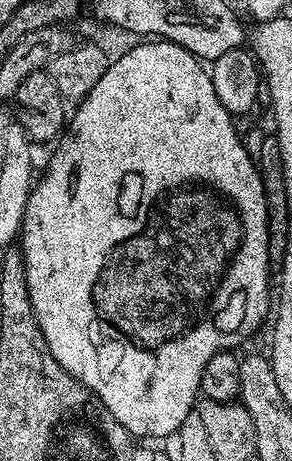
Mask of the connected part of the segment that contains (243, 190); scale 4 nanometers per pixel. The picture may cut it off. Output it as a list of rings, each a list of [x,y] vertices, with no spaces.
[[[144,40],[141,42],[144,43],[141,46],[134,47],[133,50],[126,51],[117,62],[115,59],[109,65],[108,71],[102,76],[102,80],[98,80],[98,84],[94,84],[94,88],[90,88],[90,92],[75,107],[75,110],[77,109],[76,115],[73,118],[71,115],[62,137],[55,143],[55,146],[57,145],[56,151],[53,152],[52,159],[49,160],[48,167],[44,170],[44,175],[41,178],[39,175],[38,181],[33,185],[32,191],[28,196],[26,212],[24,213],[24,229],[20,232],[18,242],[22,247],[24,255],[24,271],[28,281],[32,311],[38,320],[40,331],[44,337],[43,345],[47,347],[49,354],[52,355],[52,359],[66,373],[76,378],[86,389],[96,394],[105,408],[113,414],[114,420],[118,420],[118,424],[126,427],[129,434],[137,439],[157,438],[157,440],[163,440],[168,434],[179,431],[180,425],[186,420],[186,416],[193,413],[194,407],[198,402],[198,395],[200,394],[202,368],[206,368],[210,356],[214,356],[219,350],[225,349],[229,345],[228,338],[224,334],[232,334],[239,328],[240,313],[243,310],[248,313],[248,326],[252,330],[258,329],[263,324],[264,317],[268,314],[268,273],[270,273],[268,265],[268,217],[266,216],[266,196],[262,192],[262,180],[260,179],[260,173],[256,171],[253,155],[250,153],[250,150],[248,154],[247,148],[244,147],[244,142],[240,139],[240,134],[236,131],[235,124],[232,123],[235,122],[233,115],[229,114],[227,108],[218,100],[218,94],[214,92],[212,75],[206,69],[205,63],[201,59],[196,58],[186,48],[182,48],[173,42],[163,40]]]

